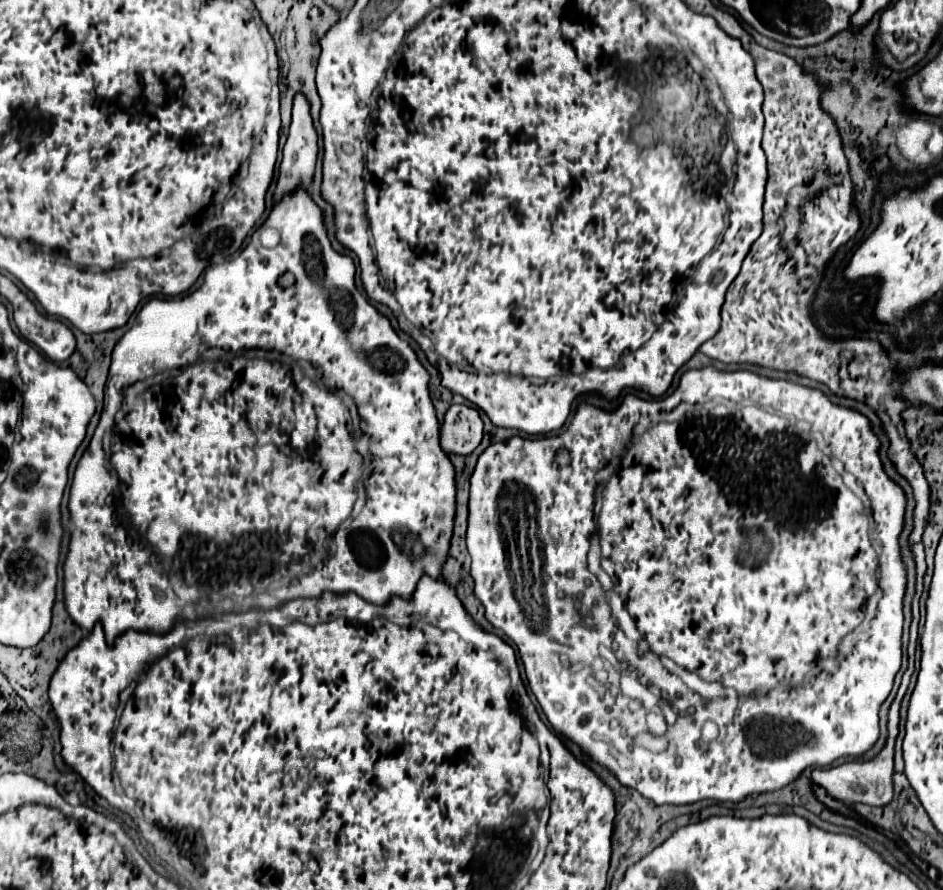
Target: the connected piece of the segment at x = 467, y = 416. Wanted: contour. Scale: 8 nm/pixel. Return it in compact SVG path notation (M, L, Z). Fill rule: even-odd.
M450 406L440 424L440 446L446 454L468 456L482 440L482 420L474 408Z

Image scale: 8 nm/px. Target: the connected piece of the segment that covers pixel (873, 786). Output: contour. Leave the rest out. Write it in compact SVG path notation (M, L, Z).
M914 656L908 658L908 670L904 672L902 676L902 682L900 684L900 690L894 698L894 702L890 704L890 712L888 712L888 740L886 740L886 746L872 758L872 760L866 760L866 762L846 762L846 764L840 764L836 768L814 768L812 770L812 780L814 784L822 786L832 798L840 800L840 802L850 802L850 804L856 804L856 802L862 802L862 804L868 804L868 806L884 806L892 800L892 794L894 794L894 786L892 786L892 774L894 774L894 740L898 736L898 708L900 708L900 700L904 696L904 690L910 682L910 676L914 672Z

